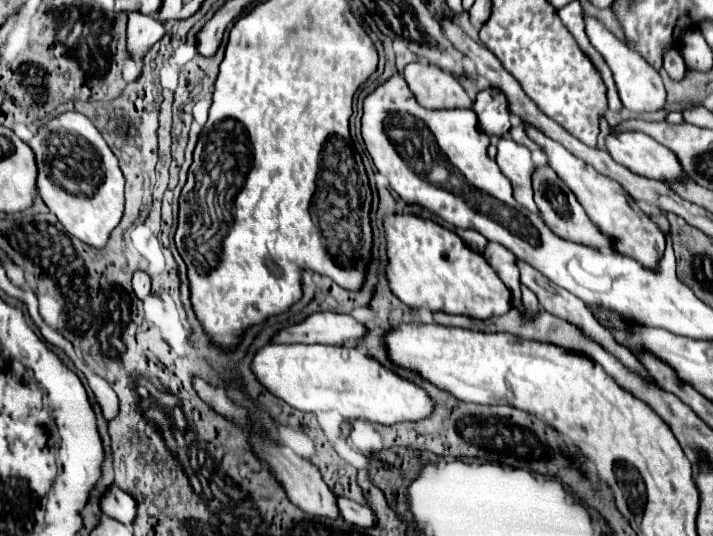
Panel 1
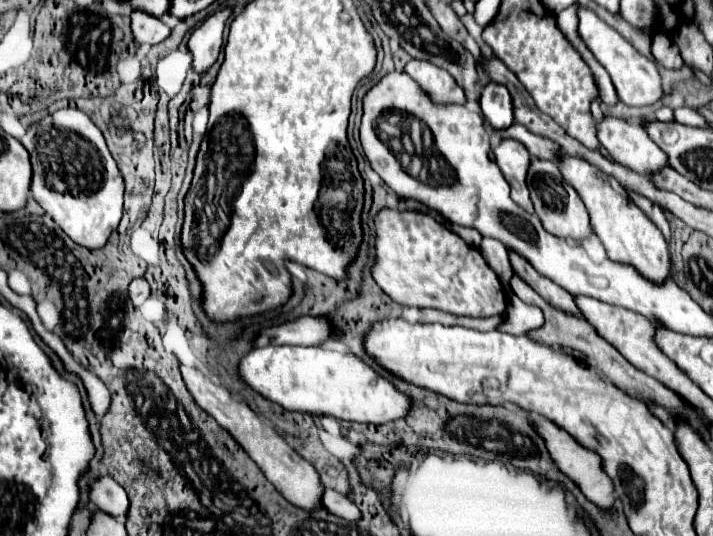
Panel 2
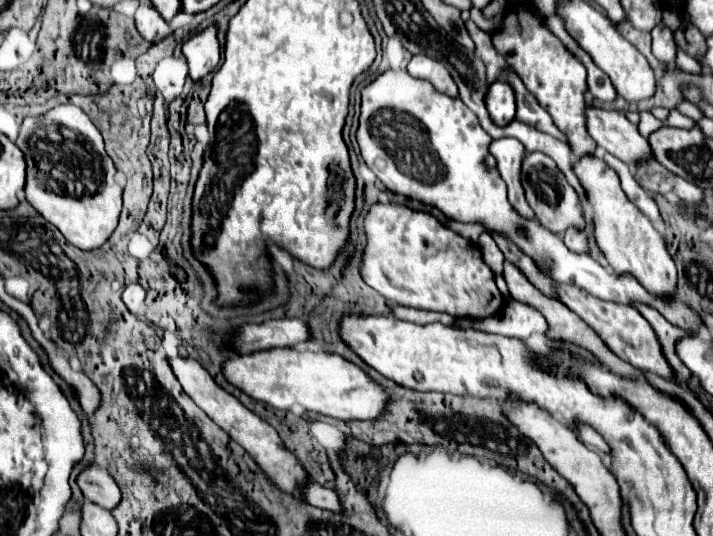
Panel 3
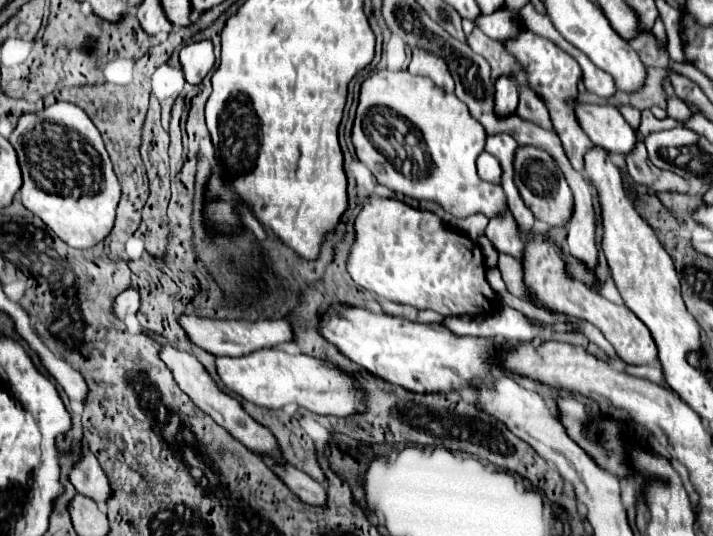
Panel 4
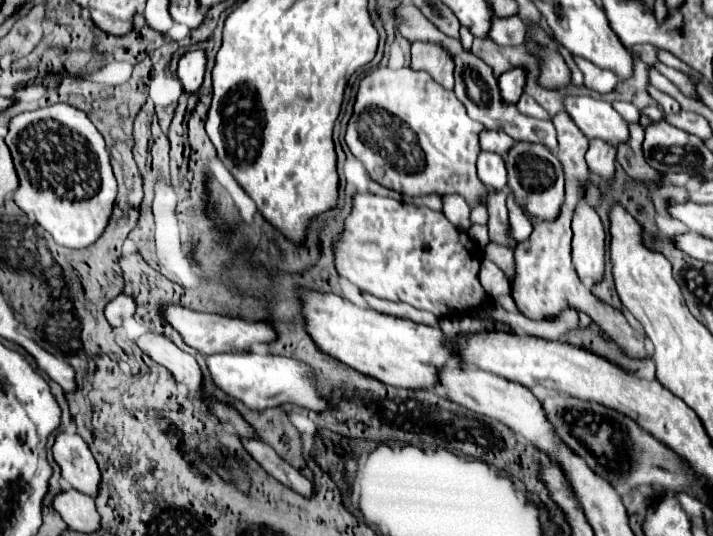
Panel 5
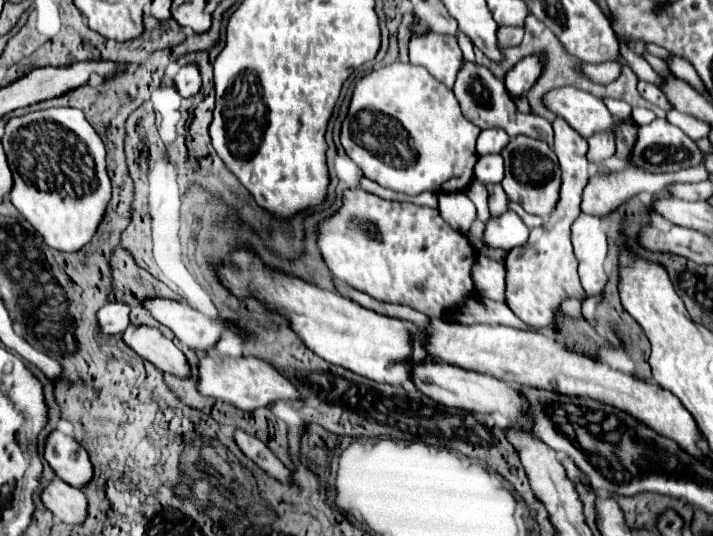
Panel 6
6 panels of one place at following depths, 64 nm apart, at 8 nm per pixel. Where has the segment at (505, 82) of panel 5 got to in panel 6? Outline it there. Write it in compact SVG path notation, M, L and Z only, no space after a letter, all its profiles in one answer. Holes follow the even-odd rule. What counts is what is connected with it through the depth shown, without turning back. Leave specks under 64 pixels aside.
M530 54L522 58L508 74L506 74L506 88L510 96L520 96L526 88L532 88L536 80L542 76L544 60L538 54Z

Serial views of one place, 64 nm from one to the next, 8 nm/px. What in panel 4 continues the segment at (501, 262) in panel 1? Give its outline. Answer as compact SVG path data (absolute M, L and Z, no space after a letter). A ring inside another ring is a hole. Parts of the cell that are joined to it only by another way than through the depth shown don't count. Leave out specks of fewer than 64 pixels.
M480 238L480 240L478 240L478 244L480 244L482 252L484 252L486 264L488 264L488 266L496 266L496 250L494 250L494 246L492 246L486 238Z

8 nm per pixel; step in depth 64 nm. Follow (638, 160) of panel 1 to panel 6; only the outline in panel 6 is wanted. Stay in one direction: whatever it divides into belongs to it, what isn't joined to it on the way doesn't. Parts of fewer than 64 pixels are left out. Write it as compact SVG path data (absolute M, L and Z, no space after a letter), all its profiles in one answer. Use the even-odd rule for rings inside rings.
M574 86L554 88L546 92L542 96L542 104L558 118L564 118L570 128L574 128L582 138L614 128L614 118L606 110L604 102Z

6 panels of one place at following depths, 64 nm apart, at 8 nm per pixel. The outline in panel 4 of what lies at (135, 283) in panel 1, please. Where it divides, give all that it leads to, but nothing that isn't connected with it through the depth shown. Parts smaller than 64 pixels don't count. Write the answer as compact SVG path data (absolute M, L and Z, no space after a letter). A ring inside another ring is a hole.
M128 288L124 290L120 296L116 296L114 304L112 304L112 314L120 320L124 320L126 316L130 314L136 314L138 312L138 306L140 306L140 294L138 290L134 288Z

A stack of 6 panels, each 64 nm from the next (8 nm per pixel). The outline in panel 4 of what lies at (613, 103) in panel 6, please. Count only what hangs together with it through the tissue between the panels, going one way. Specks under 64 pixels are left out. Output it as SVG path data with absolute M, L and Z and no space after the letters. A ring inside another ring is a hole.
M622 105L618 107L625 120L634 129L637 129L640 125L641 112L630 105Z

